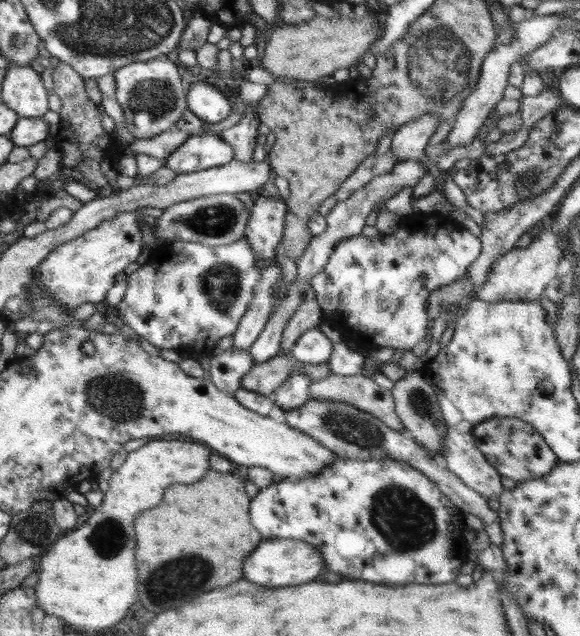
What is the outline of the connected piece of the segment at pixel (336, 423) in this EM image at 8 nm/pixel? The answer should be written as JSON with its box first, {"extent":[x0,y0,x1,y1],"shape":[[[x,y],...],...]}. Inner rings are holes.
{"extent":[283,399,504,546],"shape":[[[309,399],[298,409],[288,409],[283,411],[283,415],[286,417],[286,424],[293,426],[295,429],[301,430],[306,433],[311,439],[317,440],[320,445],[326,449],[330,449],[333,453],[336,453],[342,459],[372,459],[382,460],[386,458],[394,458],[401,460],[402,462],[408,462],[408,465],[420,473],[426,475],[431,482],[438,485],[438,488],[445,494],[460,511],[473,514],[477,516],[482,522],[484,522],[484,532],[488,534],[491,543],[496,546],[503,544],[504,535],[501,529],[499,514],[497,511],[490,508],[489,503],[492,502],[488,497],[478,494],[475,490],[472,490],[469,486],[462,483],[460,478],[457,478],[452,472],[448,471],[439,460],[430,457],[426,451],[416,442],[414,438],[406,435],[397,430],[388,428],[379,418],[359,410],[356,407],[352,407],[344,402],[339,401],[326,401],[326,399]]]}

